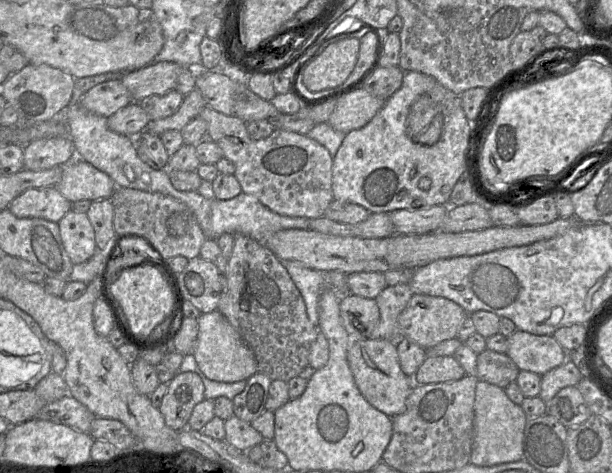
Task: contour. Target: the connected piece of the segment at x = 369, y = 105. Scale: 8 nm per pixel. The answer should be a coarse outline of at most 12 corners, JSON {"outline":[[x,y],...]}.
{"outline":[[363,87],[337,99],[328,123],[348,133],[386,100]]}

